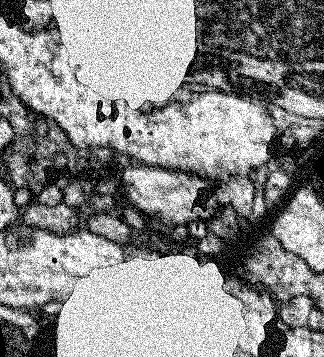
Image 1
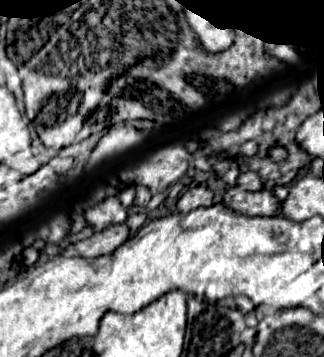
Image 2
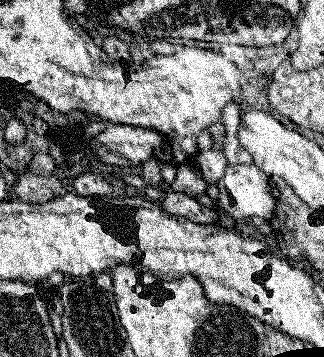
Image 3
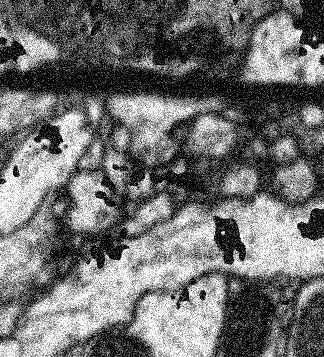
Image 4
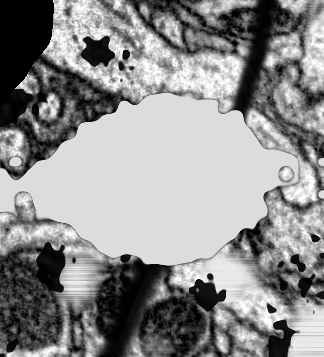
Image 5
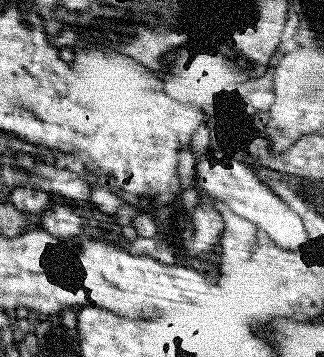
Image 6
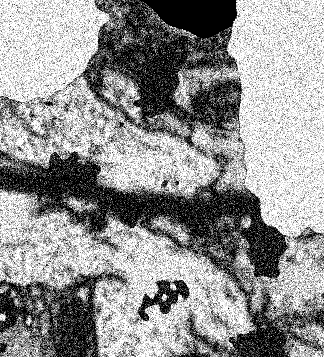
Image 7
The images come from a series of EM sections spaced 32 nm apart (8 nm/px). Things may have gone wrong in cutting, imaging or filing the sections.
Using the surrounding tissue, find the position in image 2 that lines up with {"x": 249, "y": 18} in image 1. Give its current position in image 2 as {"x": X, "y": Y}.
{"x": 101, "y": 28}

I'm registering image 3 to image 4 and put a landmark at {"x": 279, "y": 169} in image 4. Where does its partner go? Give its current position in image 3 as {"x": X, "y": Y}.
{"x": 51, "y": 177}

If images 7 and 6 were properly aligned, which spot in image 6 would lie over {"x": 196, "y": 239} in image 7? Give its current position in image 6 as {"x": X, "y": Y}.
{"x": 178, "y": 257}

